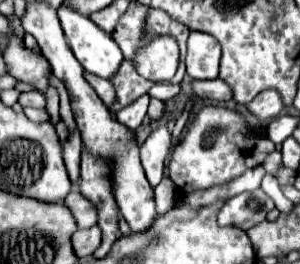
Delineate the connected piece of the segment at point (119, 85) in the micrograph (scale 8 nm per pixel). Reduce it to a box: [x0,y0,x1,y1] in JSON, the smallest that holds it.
[108,60,152,114]

